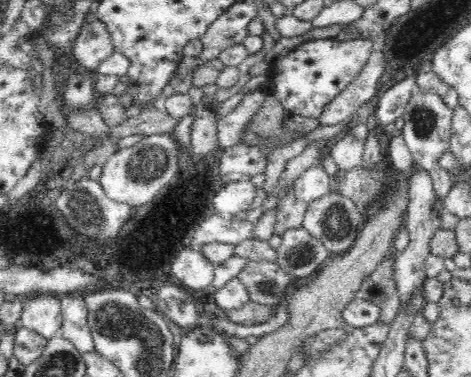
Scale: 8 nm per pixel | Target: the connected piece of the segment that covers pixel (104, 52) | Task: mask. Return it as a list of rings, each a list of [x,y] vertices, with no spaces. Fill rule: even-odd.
[[[100,19],[86,23],[74,41],[72,58],[78,67],[95,73],[99,64],[114,52],[114,43],[108,34],[106,24]]]

